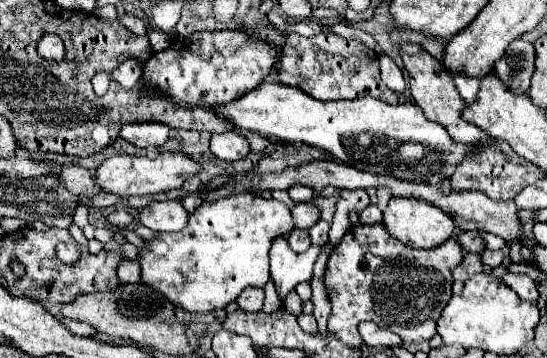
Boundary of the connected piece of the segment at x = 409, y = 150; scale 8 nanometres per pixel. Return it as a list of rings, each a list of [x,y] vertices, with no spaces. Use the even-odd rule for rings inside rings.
[[[262,82],[242,98],[218,106],[216,110],[228,120],[234,120],[242,132],[250,130],[262,136],[276,136],[290,144],[310,144],[330,152],[346,166],[370,174],[392,174],[394,178],[418,184],[442,184],[454,174],[458,162],[470,154],[476,156],[480,148],[454,142],[440,124],[426,120],[420,106],[414,106],[414,102],[400,102],[398,106],[390,106],[376,98],[320,102],[280,82]]]

